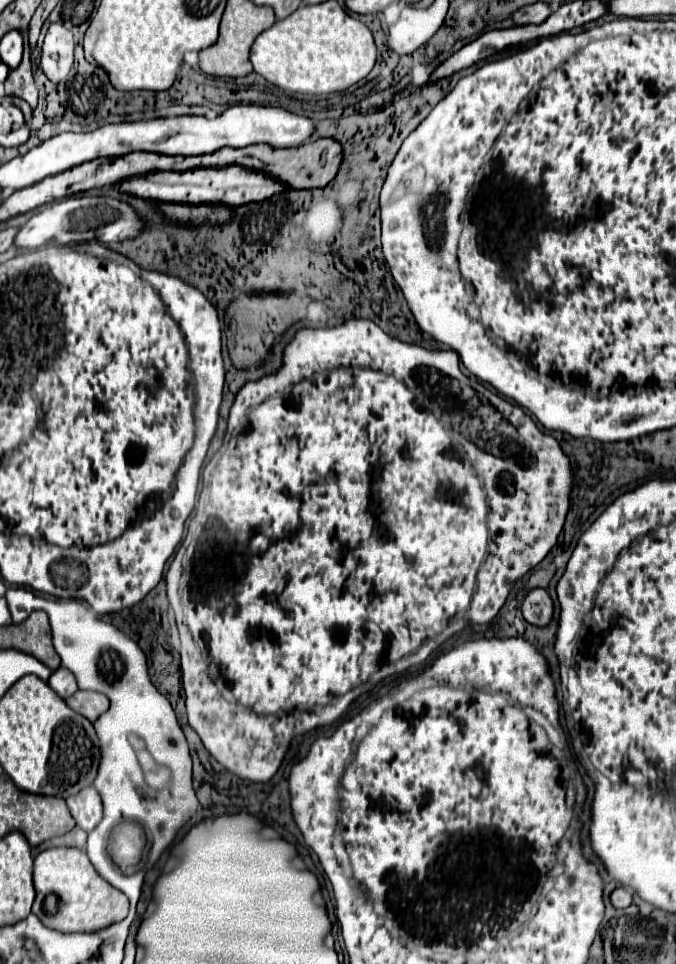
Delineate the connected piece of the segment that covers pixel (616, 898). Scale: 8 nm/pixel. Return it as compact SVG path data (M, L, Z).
M616 888L616 890L612 892L610 900L612 900L612 904L614 904L616 908L626 908L626 906L632 904L632 894L630 894L628 890L624 890L624 888Z

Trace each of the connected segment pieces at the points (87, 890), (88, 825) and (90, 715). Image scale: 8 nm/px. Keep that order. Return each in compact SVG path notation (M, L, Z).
M48 848L34 860L36 900L32 912L38 920L58 932L98 932L128 916L128 898L114 890L94 870L84 850Z
M84 788L82 792L70 796L66 800L72 816L76 818L76 824L86 830L92 832L100 820L102 820L102 800L98 796L98 792L94 788Z
M78 690L76 694L72 694L66 704L76 710L78 714L82 714L84 718L96 722L100 714L104 714L110 706L110 700L100 694L100 692L84 692L84 690Z

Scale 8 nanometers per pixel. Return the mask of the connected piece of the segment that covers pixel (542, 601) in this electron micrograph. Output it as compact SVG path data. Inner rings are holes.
M542 588L530 590L524 598L522 612L524 612L524 618L534 626L550 624L550 620L554 616L554 604L552 604L550 594Z

